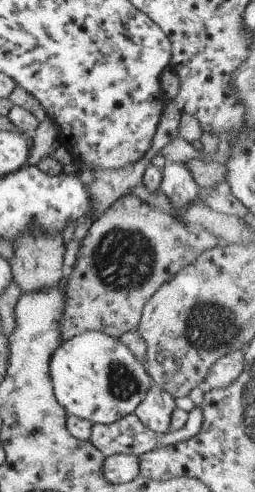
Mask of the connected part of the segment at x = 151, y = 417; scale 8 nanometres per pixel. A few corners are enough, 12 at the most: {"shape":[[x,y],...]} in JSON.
{"shape":[[154,383],[135,414],[158,436],[169,432],[174,399]]}

